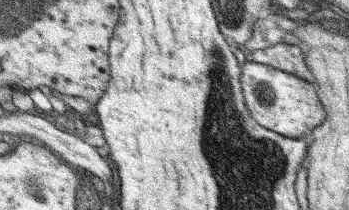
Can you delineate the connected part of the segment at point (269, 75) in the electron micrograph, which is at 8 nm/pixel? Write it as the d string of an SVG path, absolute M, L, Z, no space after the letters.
M246 61L243 64L242 87L251 116L266 129L286 137L303 139L326 121L327 111L318 95L319 85L290 72L265 63Z

